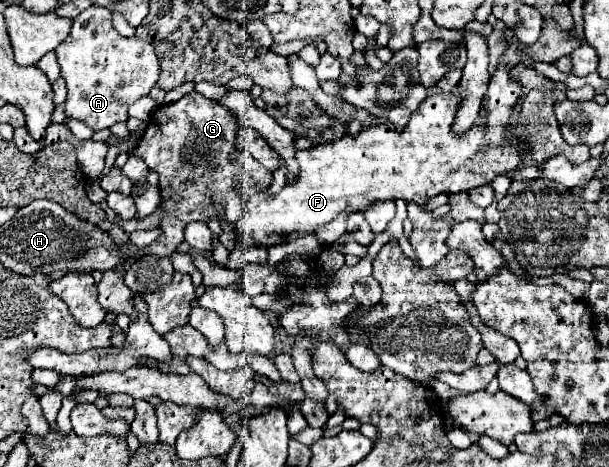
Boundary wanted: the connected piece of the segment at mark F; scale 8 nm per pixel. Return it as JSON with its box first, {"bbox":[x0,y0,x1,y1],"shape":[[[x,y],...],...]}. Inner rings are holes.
{"bbox":[238,17,582,247],"shape":[[[548,17],[544,19],[542,35],[534,45],[524,47],[512,27],[504,31],[504,39],[508,41],[508,47],[498,59],[498,67],[492,73],[490,87],[482,103],[486,115],[480,115],[466,135],[452,131],[454,115],[462,99],[466,99],[466,93],[436,91],[420,103],[420,109],[412,115],[404,133],[398,133],[392,123],[380,123],[368,129],[364,127],[358,135],[344,135],[308,151],[298,151],[298,181],[286,185],[276,197],[270,197],[266,191],[246,197],[246,215],[240,221],[238,231],[262,247],[290,243],[296,237],[314,231],[314,227],[330,223],[346,209],[364,211],[370,203],[390,199],[426,205],[428,199],[440,193],[470,191],[480,185],[490,185],[498,175],[516,171],[528,149],[514,147],[512,143],[506,147],[506,129],[512,125],[510,113],[524,95],[522,85],[510,77],[510,71],[516,65],[530,67],[516,53],[526,51],[532,61],[556,63],[560,57],[570,55],[578,45],[582,45],[582,39],[578,39],[576,31],[562,31],[556,21]]]}

